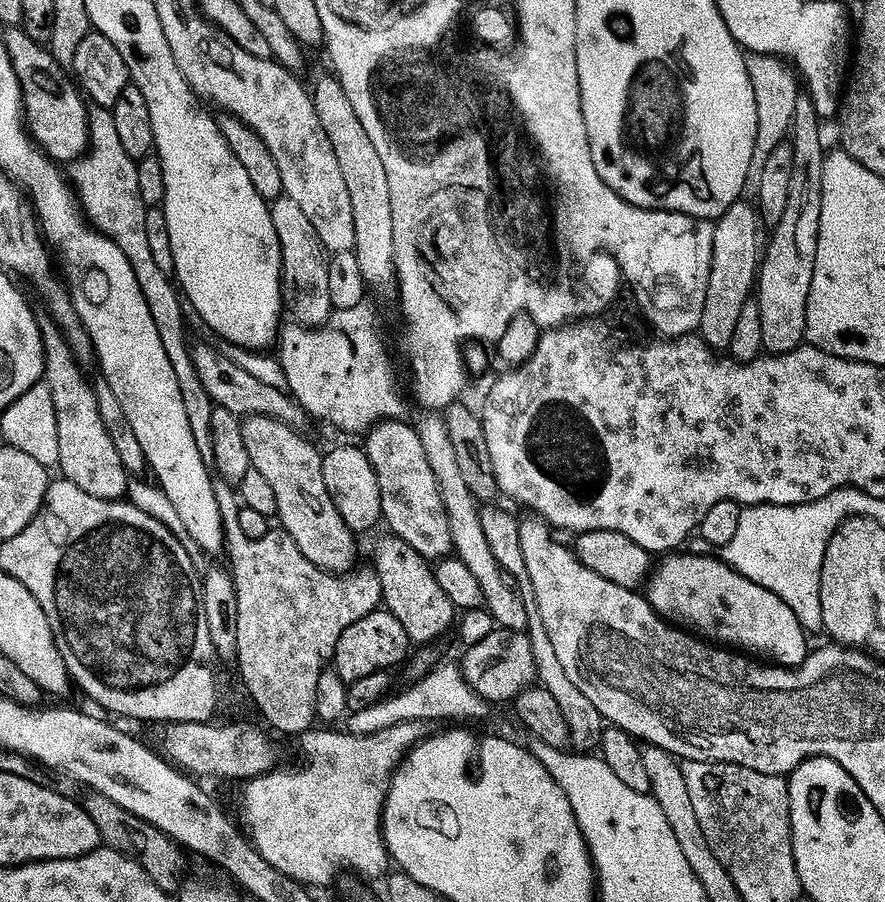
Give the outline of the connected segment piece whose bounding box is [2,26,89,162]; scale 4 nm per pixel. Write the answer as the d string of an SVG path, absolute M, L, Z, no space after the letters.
M5 27L3 32L2 43L10 54L20 91L24 93L26 127L32 139L57 162L75 160L88 146L89 109L77 81L69 75L65 65L55 60L41 41L30 38L23 27Z

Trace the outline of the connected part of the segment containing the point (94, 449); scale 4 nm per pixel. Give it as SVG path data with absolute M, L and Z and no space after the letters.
M37 307L35 314L44 347L42 380L48 384L53 398L58 430L58 468L64 471L61 472L63 479L74 482L74 486L86 490L86 494L94 494L94 498L121 499L128 491L130 474L122 466L118 450L114 450L114 442L102 422L100 407L89 377L72 357L70 346L65 342L47 307Z

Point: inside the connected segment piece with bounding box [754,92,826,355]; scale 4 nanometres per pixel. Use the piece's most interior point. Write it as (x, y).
(785, 271)

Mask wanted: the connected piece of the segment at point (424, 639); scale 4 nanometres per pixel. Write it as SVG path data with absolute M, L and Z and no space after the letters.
M384 534L372 552L370 564L378 574L383 607L398 618L413 645L427 645L432 642L428 640L434 639L439 632L447 628L449 631L453 627L454 609L450 598L442 594L442 586L438 586L433 565L421 557L414 547L398 536Z

